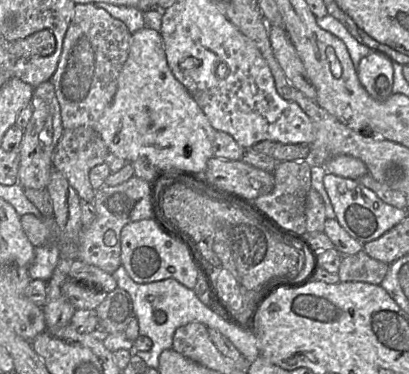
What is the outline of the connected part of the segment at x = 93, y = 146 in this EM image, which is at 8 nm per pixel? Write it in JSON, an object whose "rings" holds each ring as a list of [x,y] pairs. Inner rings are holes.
{"rings":[[[93,126],[64,129],[52,153],[52,167],[66,177],[81,200],[92,202],[96,191],[89,180],[90,170],[105,162],[109,153],[106,144]]]}

